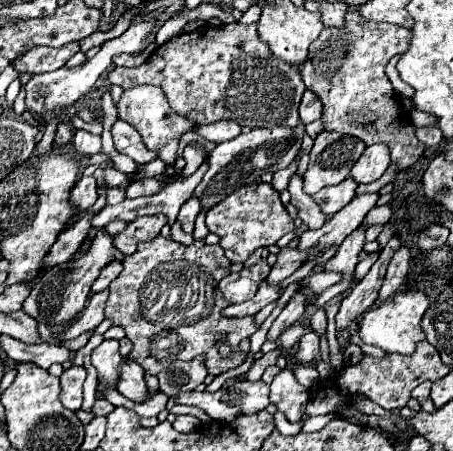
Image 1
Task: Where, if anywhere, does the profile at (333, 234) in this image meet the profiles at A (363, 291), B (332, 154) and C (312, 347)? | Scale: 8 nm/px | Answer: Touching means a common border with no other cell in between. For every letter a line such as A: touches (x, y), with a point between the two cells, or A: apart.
A: apart
B: apart
C: apart

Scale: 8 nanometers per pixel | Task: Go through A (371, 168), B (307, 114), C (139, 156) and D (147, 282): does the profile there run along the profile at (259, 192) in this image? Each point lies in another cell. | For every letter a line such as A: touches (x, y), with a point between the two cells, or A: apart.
A: apart
B: apart
C: apart
D: touches (224, 253)

